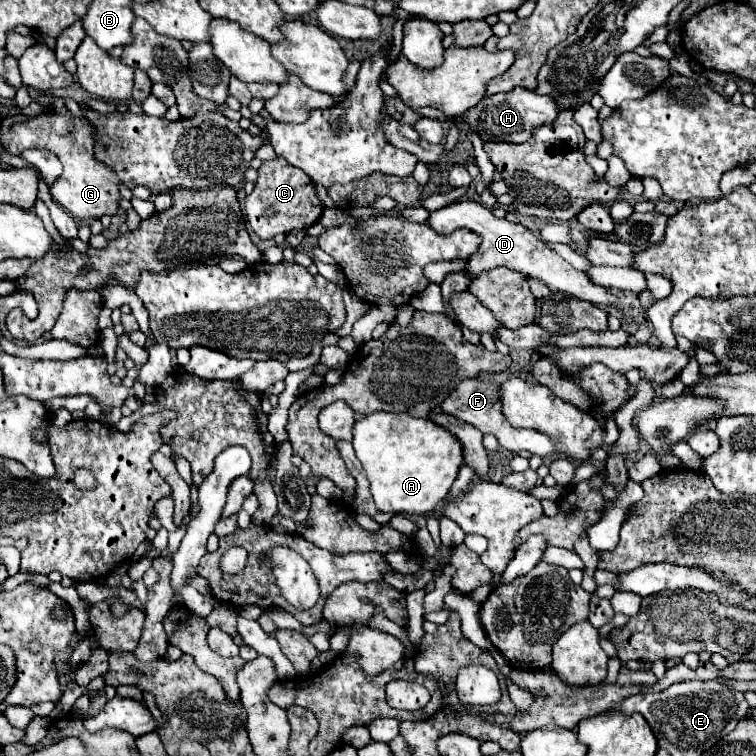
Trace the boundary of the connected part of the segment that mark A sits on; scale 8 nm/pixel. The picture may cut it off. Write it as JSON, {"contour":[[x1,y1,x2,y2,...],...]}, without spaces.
{"contour":[[375,412,355,422,353,448,371,482,371,494,381,512,389,514,429,514,437,502,447,498,463,462,463,450,457,438,429,418,413,418,407,412]]}

